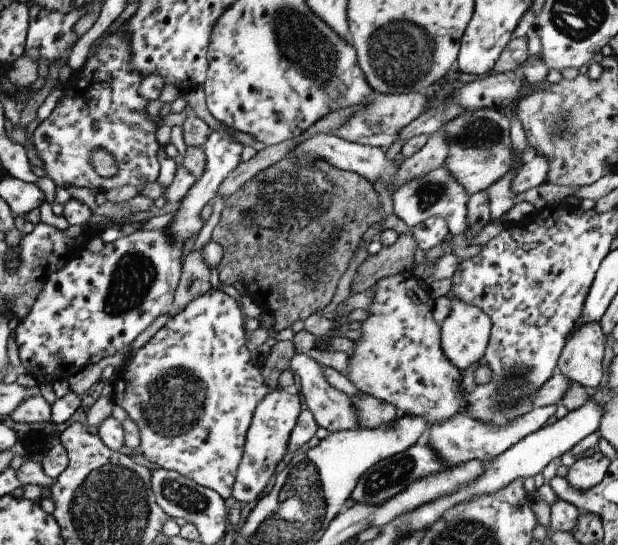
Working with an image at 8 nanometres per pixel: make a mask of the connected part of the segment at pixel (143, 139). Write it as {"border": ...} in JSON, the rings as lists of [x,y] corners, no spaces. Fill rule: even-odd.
{"border":[[[126,20],[118,29],[116,32],[112,32],[110,34],[106,34],[104,32],[100,37],[98,37],[92,44],[89,53],[87,55],[85,63],[82,65],[82,67],[77,70],[76,72],[73,72],[70,74],[71,76],[71,83],[72,87],[75,87],[75,90],[72,93],[72,95],[63,95],[57,102],[55,109],[52,111],[51,115],[44,120],[42,123],[39,123],[38,127],[34,131],[34,137],[33,139],[33,146],[36,150],[36,155],[42,159],[43,163],[43,169],[46,171],[46,176],[52,179],[54,181],[56,187],[64,195],[65,189],[67,189],[68,186],[74,185],[74,187],[86,187],[86,189],[90,189],[94,195],[100,192],[106,193],[107,191],[121,188],[122,186],[132,186],[132,187],[140,187],[140,185],[146,185],[146,183],[152,183],[154,181],[157,181],[159,176],[159,150],[161,149],[161,145],[156,142],[156,129],[158,128],[157,124],[154,122],[150,114],[146,112],[146,105],[148,105],[148,100],[146,98],[143,98],[140,95],[139,89],[141,86],[141,83],[143,82],[143,75],[138,71],[135,70],[131,66],[131,45],[129,44],[129,35],[127,34],[127,29],[129,28],[128,20]],[[131,123],[137,123],[138,128],[137,129],[130,129]],[[97,149],[103,149],[104,151],[107,151],[110,153],[110,155],[113,155],[113,158],[115,159],[116,165],[117,165],[117,172],[116,175],[113,175],[111,178],[103,178],[100,177],[96,170],[92,167],[91,164],[91,155],[94,150]]]}

